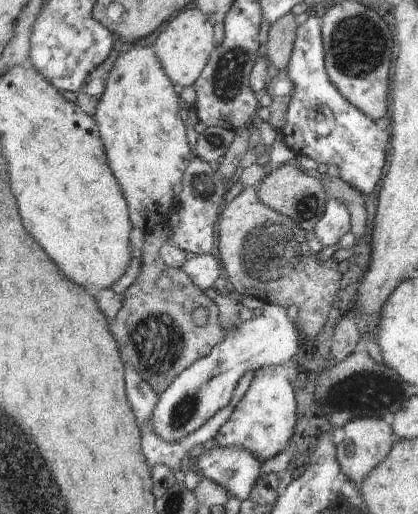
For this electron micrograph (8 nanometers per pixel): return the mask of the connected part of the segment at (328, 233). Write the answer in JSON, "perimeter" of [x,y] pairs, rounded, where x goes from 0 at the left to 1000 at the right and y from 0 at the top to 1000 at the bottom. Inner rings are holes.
{"perimeter":[[[804,385],[782,389],[778,412],[766,432],[751,440],[751,455],[770,471],[770,479],[785,482],[811,475],[818,459],[837,451],[840,426],[833,405],[809,393]]]}

